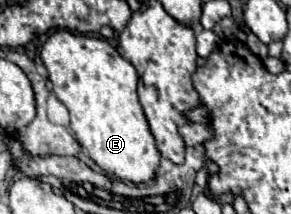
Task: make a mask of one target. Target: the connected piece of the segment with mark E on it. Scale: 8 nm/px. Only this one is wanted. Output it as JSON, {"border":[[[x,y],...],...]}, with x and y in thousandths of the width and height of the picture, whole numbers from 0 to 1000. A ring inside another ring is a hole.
{"border":[[[192,145],[137,248],[199,472],[241,519],[241,603],[309,743],[364,808],[447,855],[509,855],[536,827],[550,706],[536,696],[488,491],[474,481],[474,350],[447,285],[364,192],[241,145]]]}

